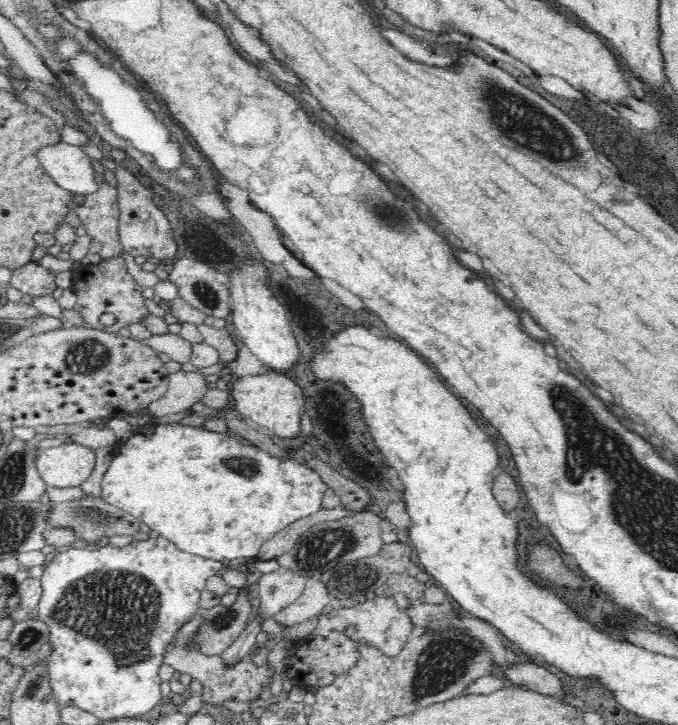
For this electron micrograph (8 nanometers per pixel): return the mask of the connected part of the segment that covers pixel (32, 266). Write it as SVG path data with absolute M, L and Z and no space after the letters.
M38 262L22 264L12 271L10 285L29 295L51 294L56 288L54 274Z

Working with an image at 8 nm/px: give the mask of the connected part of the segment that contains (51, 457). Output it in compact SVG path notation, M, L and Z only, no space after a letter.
M56 441L55 445L42 446L38 455L38 473L45 480L45 484L50 487L68 488L80 486L86 480L95 467L96 453L87 446L70 441Z

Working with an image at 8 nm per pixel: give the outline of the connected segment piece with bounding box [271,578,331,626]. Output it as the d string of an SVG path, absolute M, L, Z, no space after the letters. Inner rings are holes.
M318 578L307 579L297 598L284 604L281 610L272 614L271 619L284 626L301 623L314 615L322 614L328 608L330 599L322 581Z

